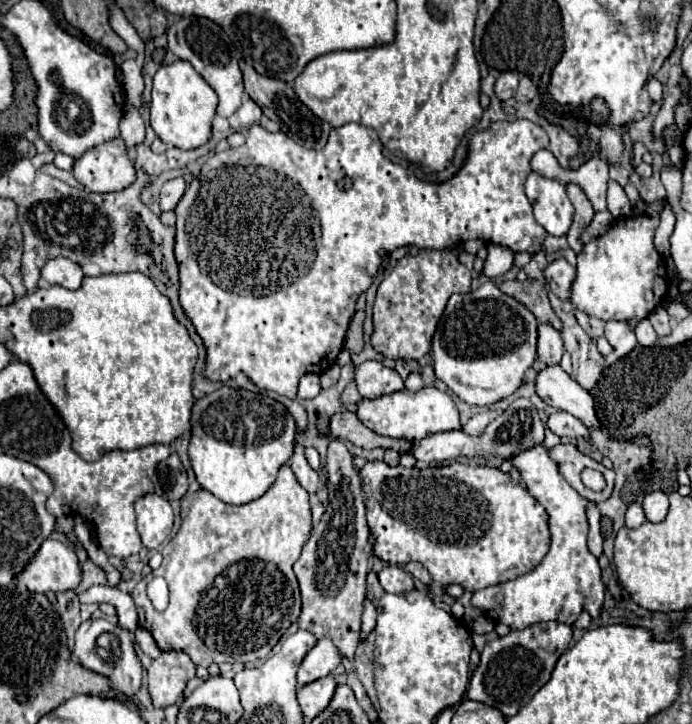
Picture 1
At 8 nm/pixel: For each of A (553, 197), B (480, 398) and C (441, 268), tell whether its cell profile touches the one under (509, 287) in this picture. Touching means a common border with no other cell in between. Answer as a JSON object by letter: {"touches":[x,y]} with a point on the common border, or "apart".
{"A":"apart","B":{"touches":[519,302]},"C":"apart"}

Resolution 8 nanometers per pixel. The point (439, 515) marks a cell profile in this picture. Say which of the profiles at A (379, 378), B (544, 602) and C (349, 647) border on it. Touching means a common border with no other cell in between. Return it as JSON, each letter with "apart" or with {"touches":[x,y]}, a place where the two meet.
{"A":"apart","B":{"touches":[546,551]},"C":{"touches":[365,510]}}

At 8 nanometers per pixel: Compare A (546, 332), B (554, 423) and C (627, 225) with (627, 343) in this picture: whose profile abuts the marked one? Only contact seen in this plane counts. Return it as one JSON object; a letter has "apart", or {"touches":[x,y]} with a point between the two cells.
{"A":"apart","B":"apart","C":{"touches":[617,319]}}

